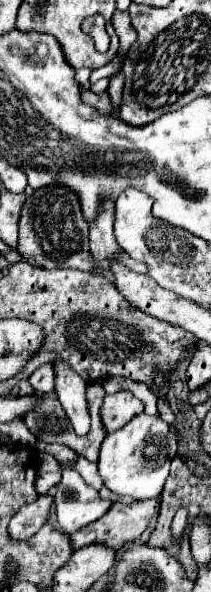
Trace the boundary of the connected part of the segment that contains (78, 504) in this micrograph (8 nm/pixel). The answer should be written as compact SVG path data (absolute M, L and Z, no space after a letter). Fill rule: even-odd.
M62 471L62 481L56 487L54 495L58 523L64 533L74 533L88 523L100 519L112 505L112 501L100 499L98 491L82 479L76 471Z

